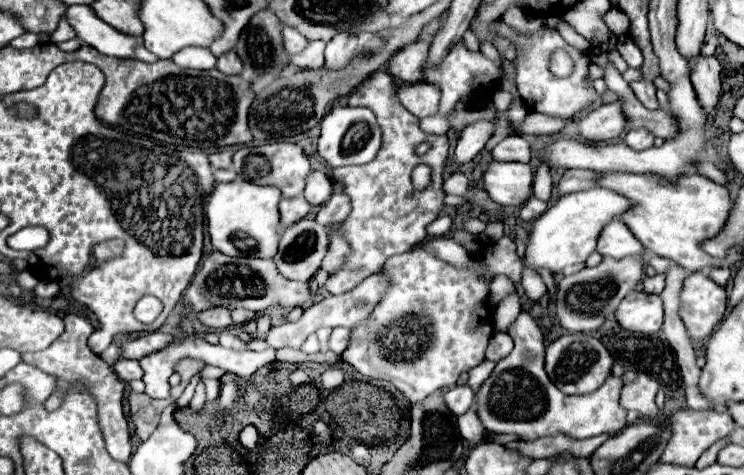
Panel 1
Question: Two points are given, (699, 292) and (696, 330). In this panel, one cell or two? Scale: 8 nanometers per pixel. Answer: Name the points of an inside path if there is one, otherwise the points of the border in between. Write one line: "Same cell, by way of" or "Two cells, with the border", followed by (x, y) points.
Same cell, by way of (685, 311)

